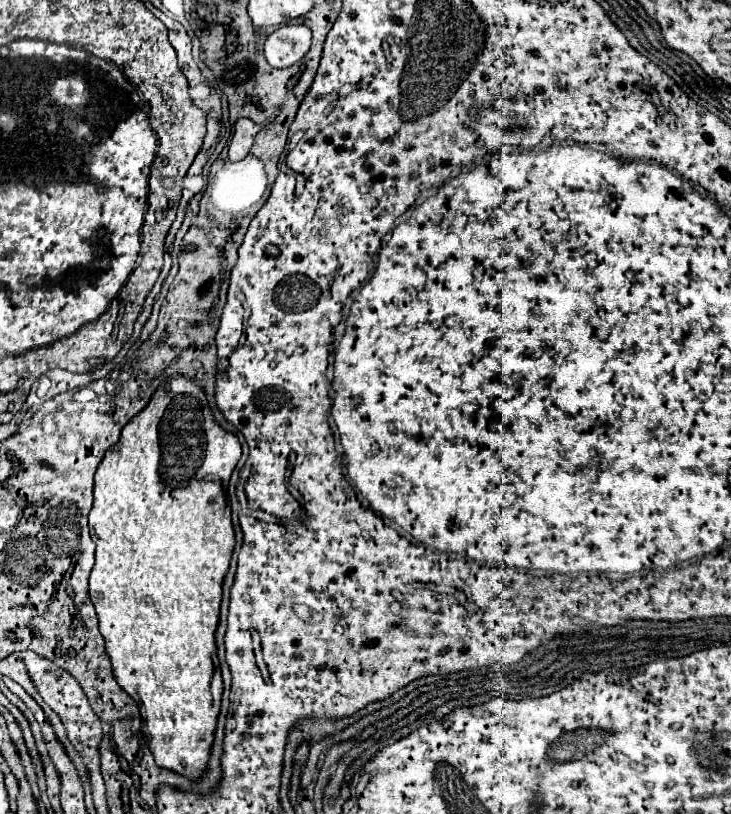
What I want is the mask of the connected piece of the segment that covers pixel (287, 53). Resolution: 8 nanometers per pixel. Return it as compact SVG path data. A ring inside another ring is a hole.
M305 24L277 28L265 40L265 58L273 68L287 68L301 60L311 46L311 30Z

